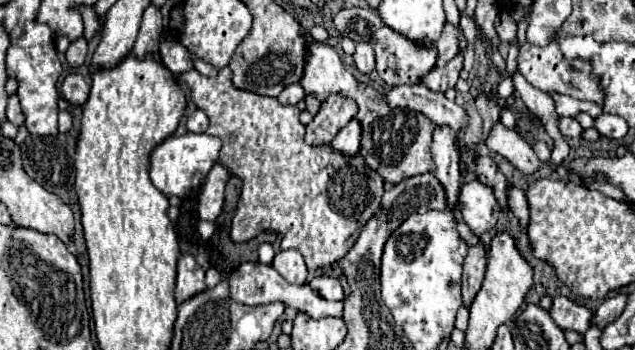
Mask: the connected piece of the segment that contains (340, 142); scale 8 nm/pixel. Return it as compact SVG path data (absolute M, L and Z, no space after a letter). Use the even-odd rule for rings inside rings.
M352 119L332 141L334 149L338 149L344 155L356 155L360 149L360 137L362 137L362 125L358 119Z

